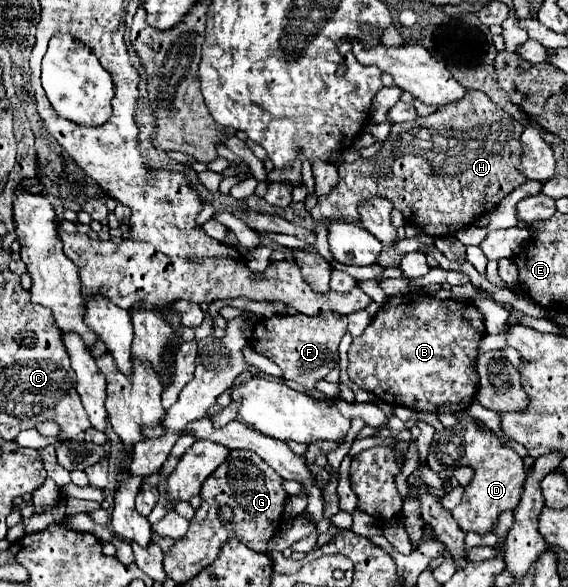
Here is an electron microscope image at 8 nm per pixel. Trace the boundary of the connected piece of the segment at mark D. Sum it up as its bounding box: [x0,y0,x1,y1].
[452,433,524,533]

